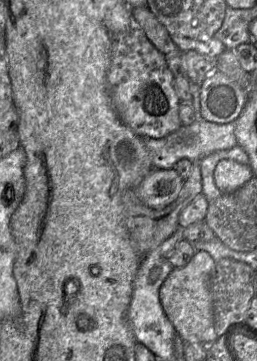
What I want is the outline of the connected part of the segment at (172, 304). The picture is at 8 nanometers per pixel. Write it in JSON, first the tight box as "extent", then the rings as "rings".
{"extent":[159,251,218,345],"rings":[[[196,251],[189,263],[174,268],[160,287],[159,298],[163,310],[184,342],[209,345],[218,339],[210,290],[215,263],[208,252]]]}

